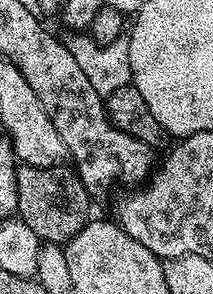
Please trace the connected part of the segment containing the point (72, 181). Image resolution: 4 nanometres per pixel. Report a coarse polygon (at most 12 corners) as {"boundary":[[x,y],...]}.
{"boundary":[[64,165],[17,166],[18,217],[67,244],[90,221],[89,188]]}

